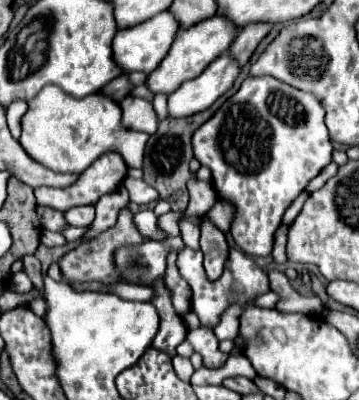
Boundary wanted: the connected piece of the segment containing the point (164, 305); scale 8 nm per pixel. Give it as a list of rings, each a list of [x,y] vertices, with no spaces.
[[[156,280],[152,288],[156,290],[156,298],[152,300],[152,304],[158,308],[158,314],[162,318],[160,330],[158,330],[152,346],[166,352],[168,356],[176,356],[176,346],[186,338],[188,330],[182,324],[182,318],[176,314],[174,306],[170,302],[170,292],[166,290],[164,282]]]

